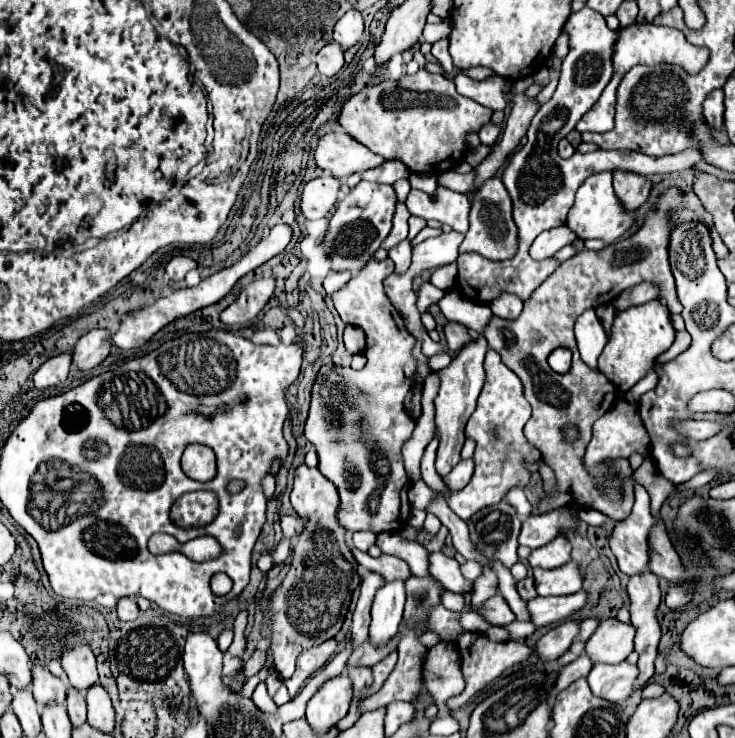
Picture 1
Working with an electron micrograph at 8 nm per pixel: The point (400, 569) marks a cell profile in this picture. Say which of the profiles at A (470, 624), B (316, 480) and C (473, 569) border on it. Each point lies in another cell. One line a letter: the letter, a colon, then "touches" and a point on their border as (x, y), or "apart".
A: apart
B: touches (350, 549)
C: apart

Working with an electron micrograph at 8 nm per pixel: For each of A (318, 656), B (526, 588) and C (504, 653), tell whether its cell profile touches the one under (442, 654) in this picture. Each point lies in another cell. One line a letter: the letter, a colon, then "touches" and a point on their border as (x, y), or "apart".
A: apart
B: apart
C: touches (461, 675)

